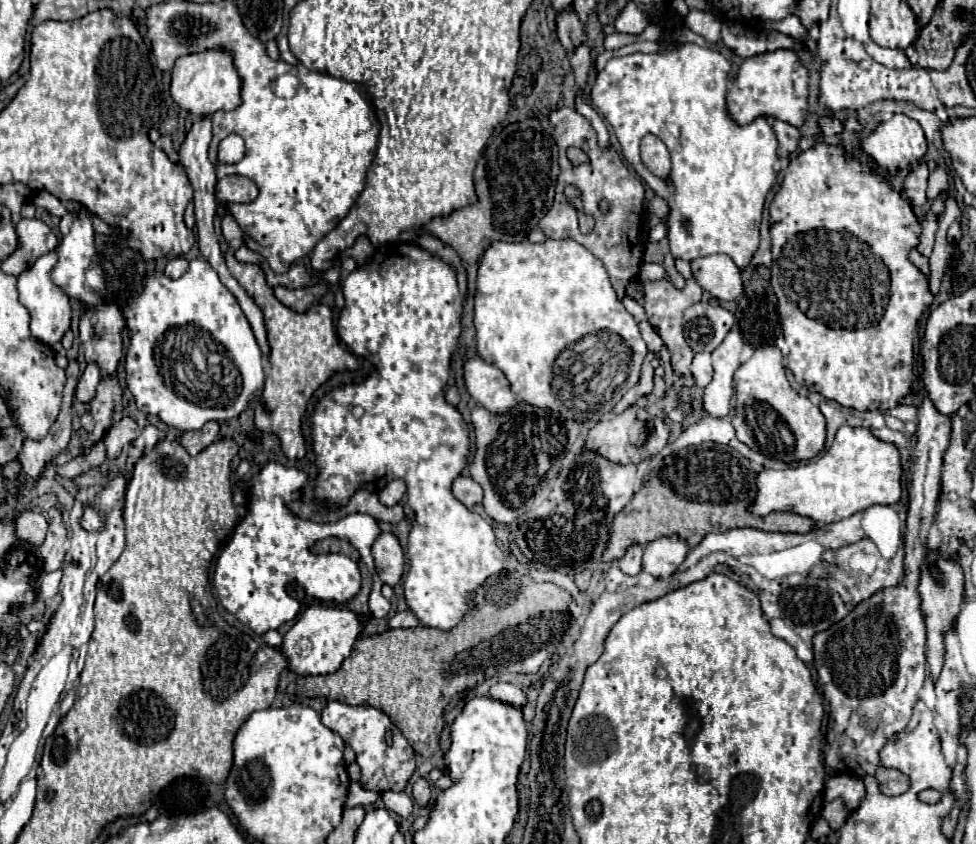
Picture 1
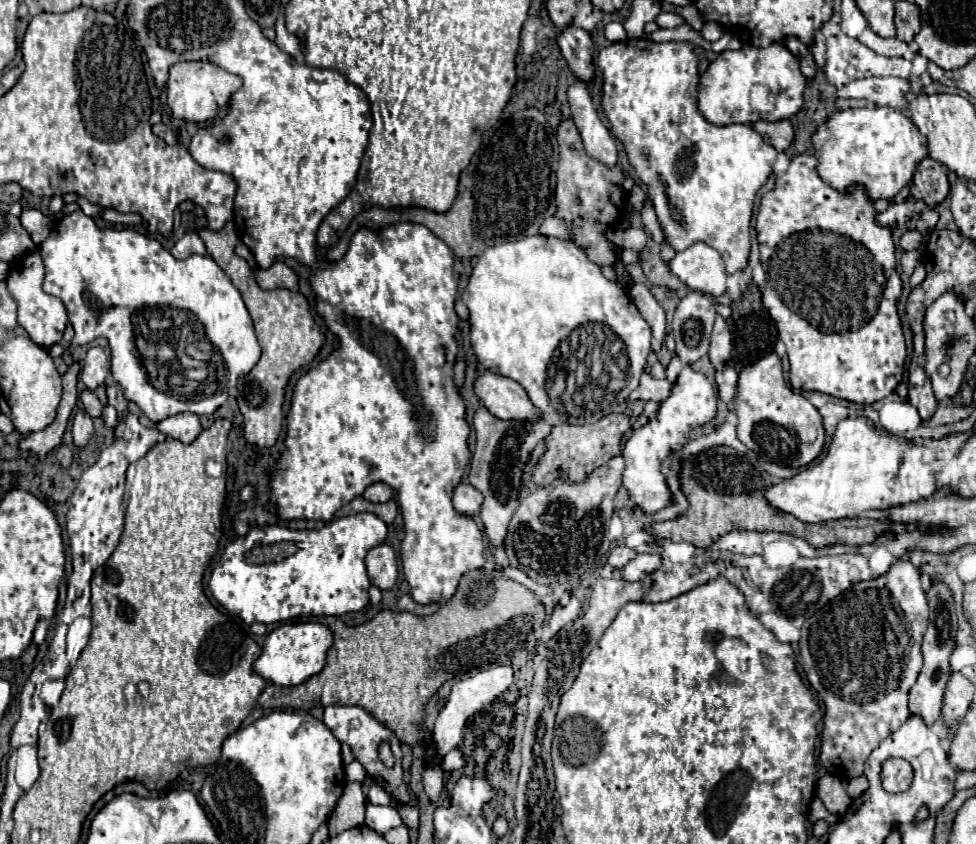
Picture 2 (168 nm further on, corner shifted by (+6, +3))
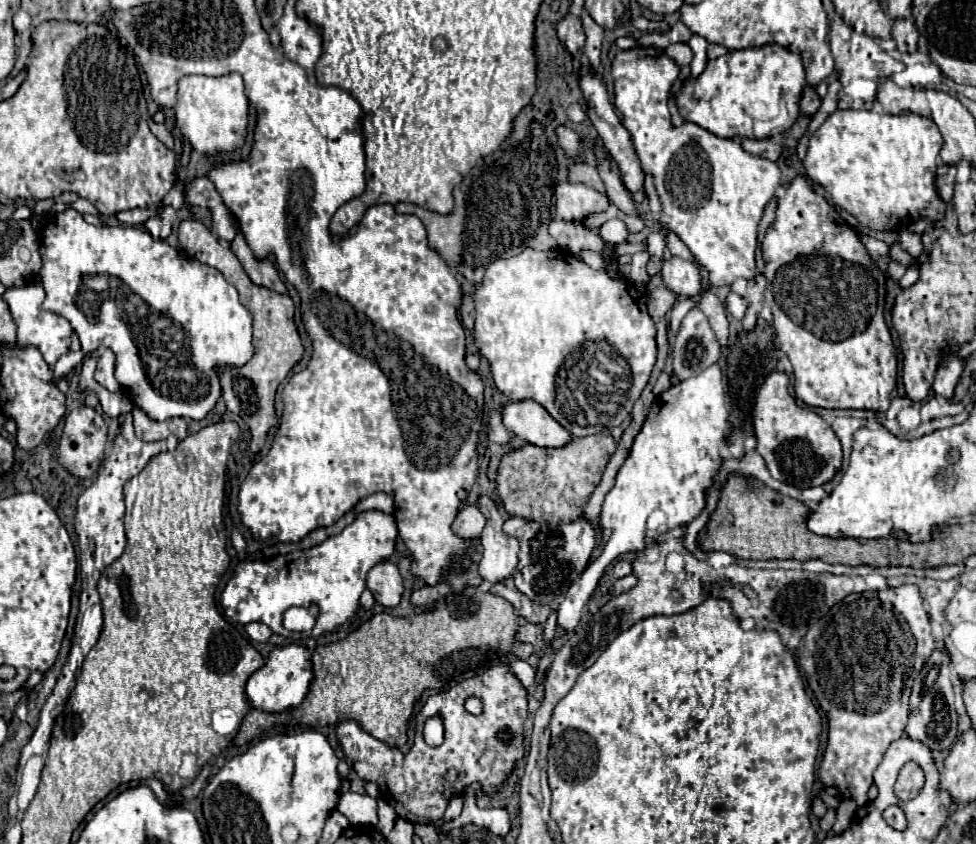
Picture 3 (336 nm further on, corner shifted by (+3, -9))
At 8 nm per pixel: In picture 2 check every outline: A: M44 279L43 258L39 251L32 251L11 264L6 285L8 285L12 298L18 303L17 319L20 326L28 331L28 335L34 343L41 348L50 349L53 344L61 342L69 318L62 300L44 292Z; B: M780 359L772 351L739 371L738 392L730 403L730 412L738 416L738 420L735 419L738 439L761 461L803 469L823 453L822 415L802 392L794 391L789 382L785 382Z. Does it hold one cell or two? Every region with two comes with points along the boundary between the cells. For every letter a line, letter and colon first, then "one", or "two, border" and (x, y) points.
A: one
B: one

